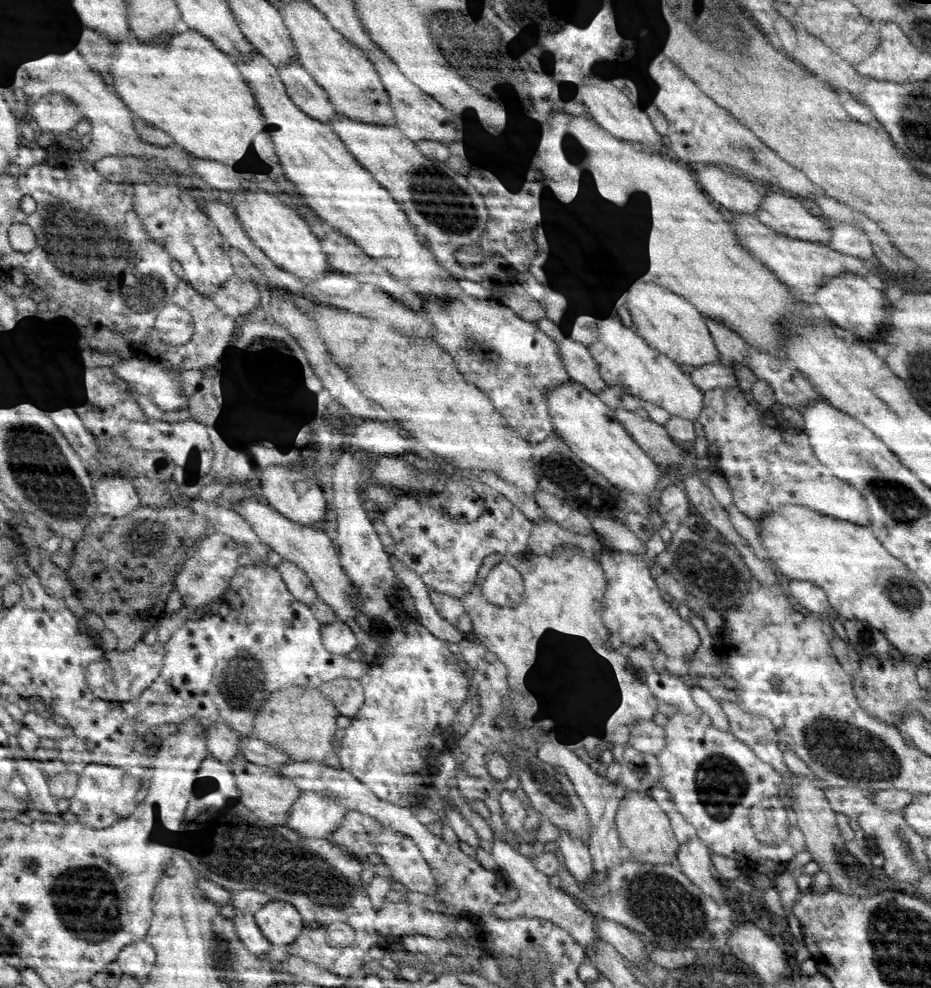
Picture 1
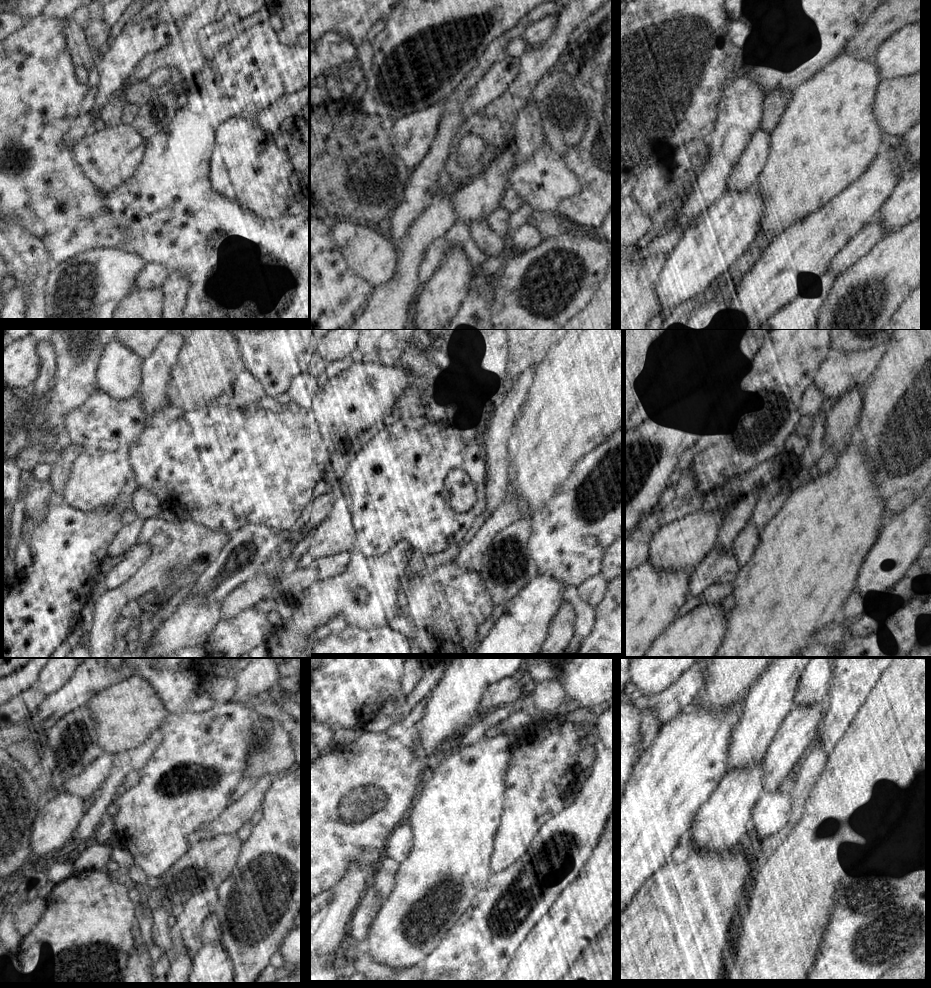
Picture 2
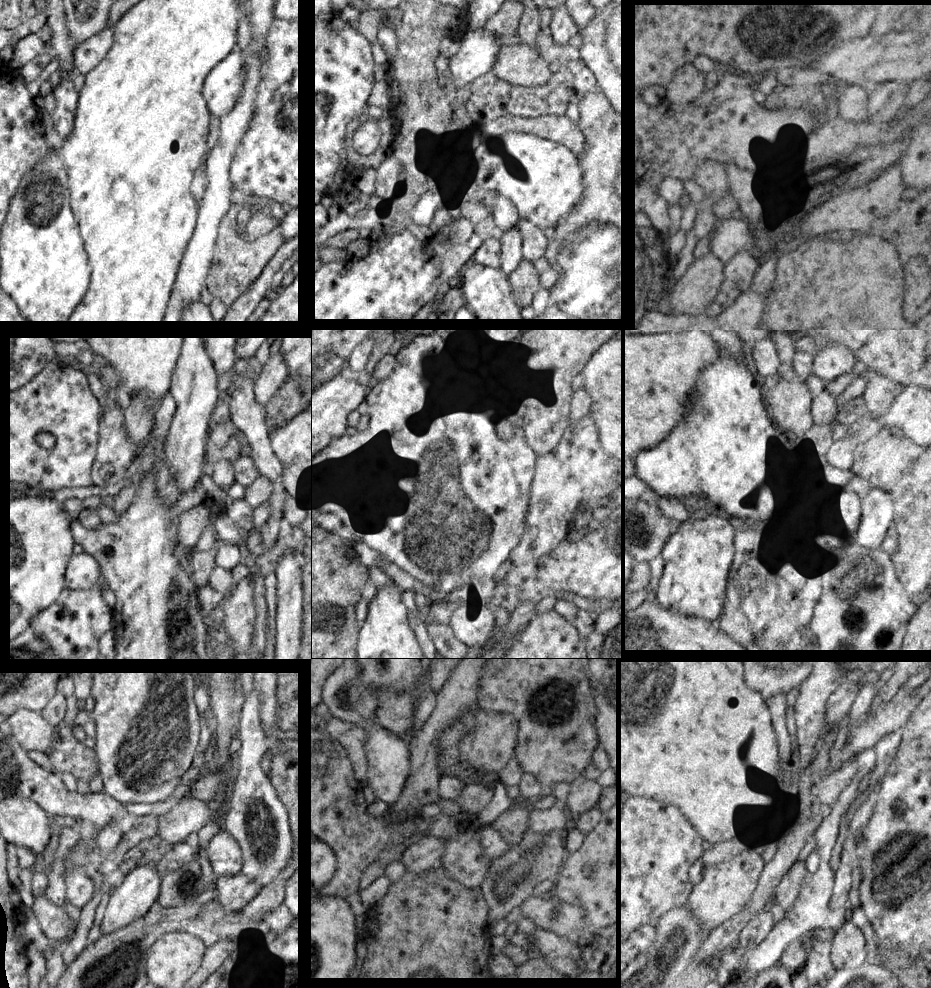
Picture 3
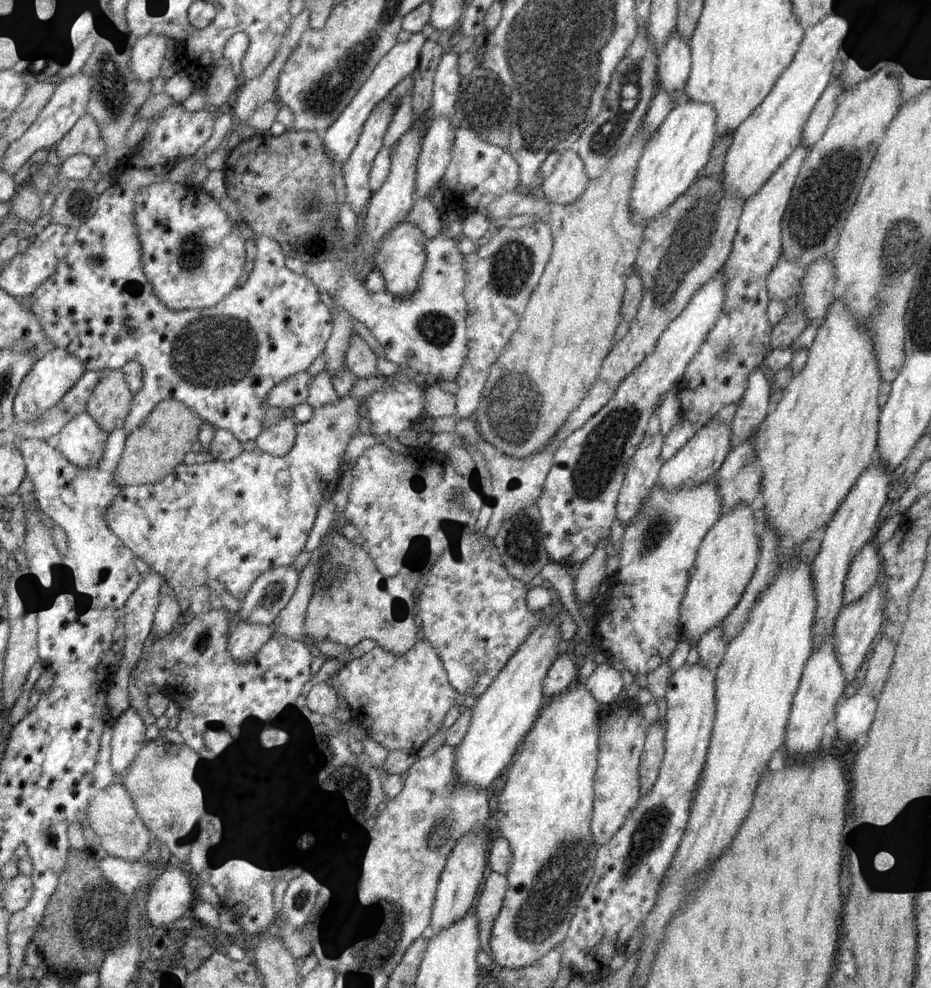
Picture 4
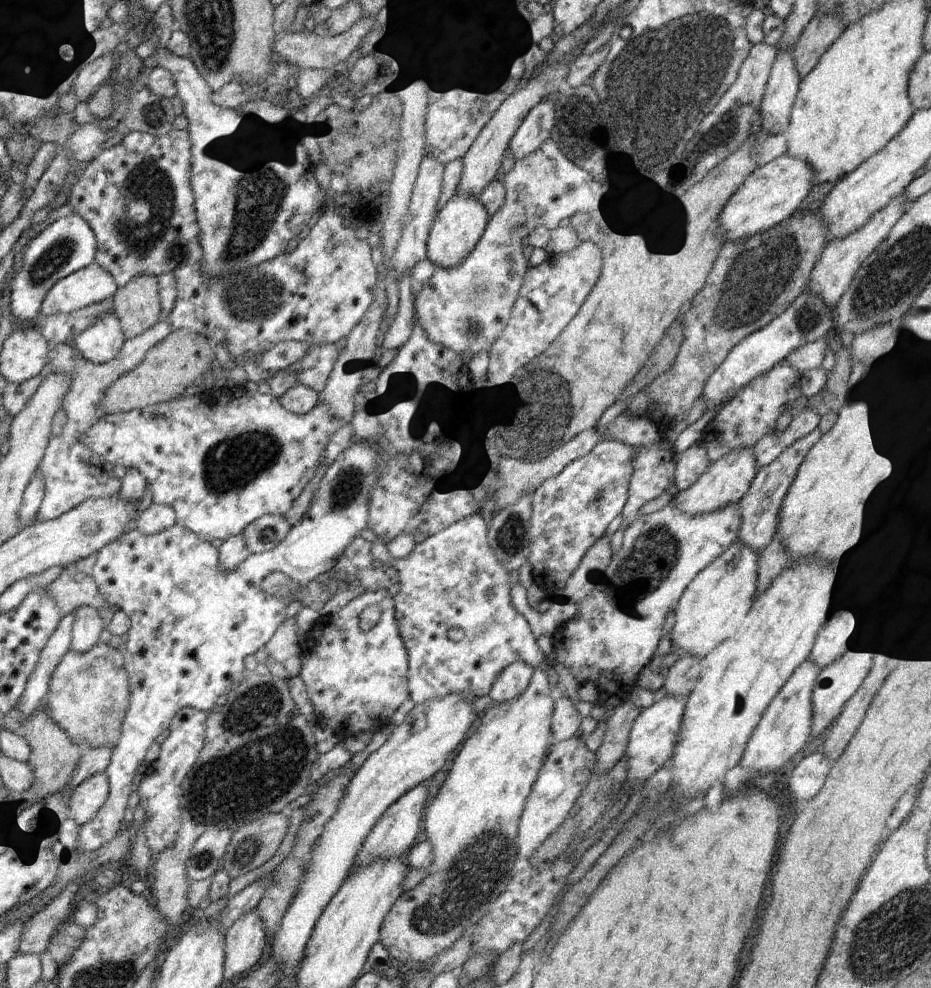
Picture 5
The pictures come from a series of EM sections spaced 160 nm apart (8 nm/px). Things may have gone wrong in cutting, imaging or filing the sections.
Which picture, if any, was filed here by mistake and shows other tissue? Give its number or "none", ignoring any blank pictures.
3

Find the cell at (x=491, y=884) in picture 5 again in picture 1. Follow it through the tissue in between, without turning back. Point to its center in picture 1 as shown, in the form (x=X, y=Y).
(x=863, y=581)

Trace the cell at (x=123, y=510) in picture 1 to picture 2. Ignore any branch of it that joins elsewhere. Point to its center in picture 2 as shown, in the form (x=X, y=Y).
(x=413, y=136)

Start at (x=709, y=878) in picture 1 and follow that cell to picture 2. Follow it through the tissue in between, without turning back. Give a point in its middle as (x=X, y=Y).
(x=83, y=786)

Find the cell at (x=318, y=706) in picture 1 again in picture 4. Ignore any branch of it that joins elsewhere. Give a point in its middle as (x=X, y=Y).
(x=160, y=445)

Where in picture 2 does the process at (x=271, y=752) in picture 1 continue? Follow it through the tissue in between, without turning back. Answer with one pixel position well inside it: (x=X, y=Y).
(x=175, y=291)

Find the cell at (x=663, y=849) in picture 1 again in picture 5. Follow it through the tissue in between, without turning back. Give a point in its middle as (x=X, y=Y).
(x=89, y=694)

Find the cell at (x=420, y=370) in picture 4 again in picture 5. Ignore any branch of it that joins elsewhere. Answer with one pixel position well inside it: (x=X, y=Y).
(x=464, y=308)

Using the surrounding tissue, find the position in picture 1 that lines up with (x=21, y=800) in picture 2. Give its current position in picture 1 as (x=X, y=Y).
(x=714, y=967)

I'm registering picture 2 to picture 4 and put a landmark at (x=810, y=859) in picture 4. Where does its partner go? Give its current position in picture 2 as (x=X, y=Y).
(x=706, y=921)

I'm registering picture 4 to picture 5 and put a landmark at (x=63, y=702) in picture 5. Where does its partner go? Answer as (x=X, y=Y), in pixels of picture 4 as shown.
(x=124, y=792)

